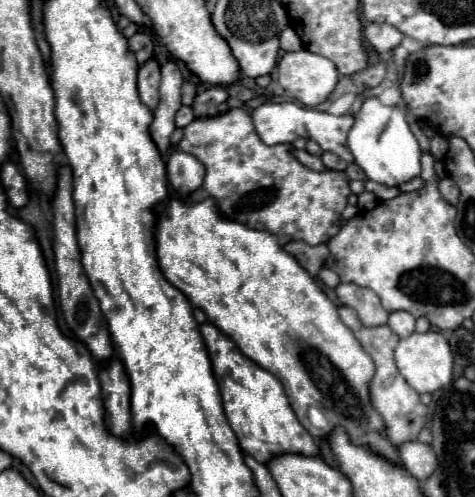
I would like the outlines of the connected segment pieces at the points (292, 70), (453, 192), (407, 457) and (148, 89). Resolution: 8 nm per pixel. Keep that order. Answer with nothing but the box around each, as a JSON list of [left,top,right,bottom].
[[278,48,338,106],[438,178,458,204],[398,440,436,480],[138,58,160,110]]

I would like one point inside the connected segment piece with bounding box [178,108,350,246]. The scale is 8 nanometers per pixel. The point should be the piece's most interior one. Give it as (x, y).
(265, 187)

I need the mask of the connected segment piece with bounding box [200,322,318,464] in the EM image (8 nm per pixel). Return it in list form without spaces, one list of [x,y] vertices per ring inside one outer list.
[[[206,322],[200,328],[200,332],[212,360],[214,378],[220,386],[224,414],[232,430],[236,432],[240,448],[262,464],[266,464],[272,456],[284,452],[316,456],[318,446],[314,446],[314,438],[298,422],[280,380],[268,370],[262,370],[260,366],[244,358],[240,350],[236,350],[236,344],[230,338],[226,338],[220,330],[216,330],[216,326],[212,326],[210,322]]]

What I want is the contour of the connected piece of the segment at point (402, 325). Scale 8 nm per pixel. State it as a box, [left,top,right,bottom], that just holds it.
[388,312,416,338]

